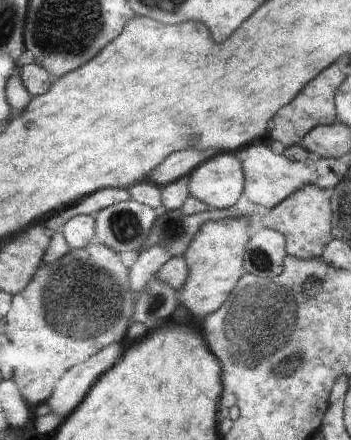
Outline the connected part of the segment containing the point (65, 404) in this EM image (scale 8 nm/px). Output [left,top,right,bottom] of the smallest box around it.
[43,342,123,419]

